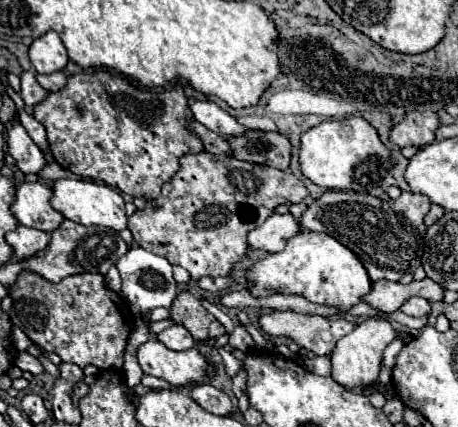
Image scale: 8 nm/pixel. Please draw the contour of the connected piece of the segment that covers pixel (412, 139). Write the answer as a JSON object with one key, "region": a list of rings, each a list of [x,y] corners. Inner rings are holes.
{"region":[[[418,110],[410,112],[404,116],[402,122],[398,122],[392,132],[390,132],[390,140],[394,144],[398,144],[400,148],[406,146],[426,146],[430,142],[434,142],[436,130],[440,128],[440,120],[436,114],[422,114]]]}

